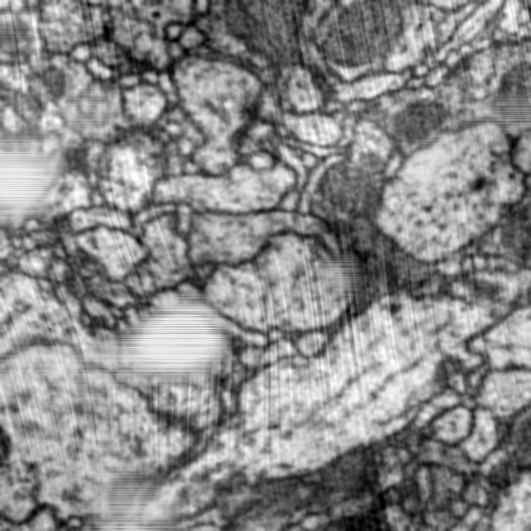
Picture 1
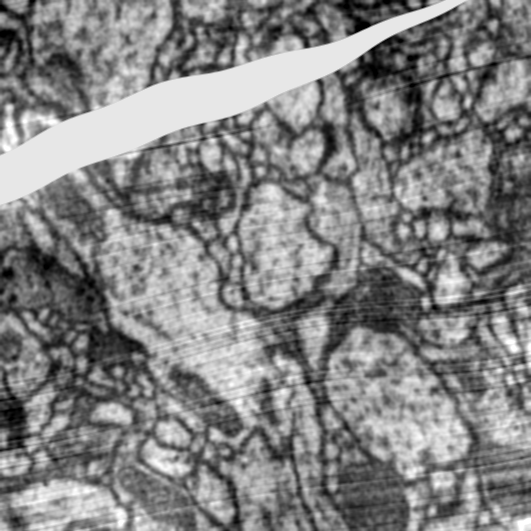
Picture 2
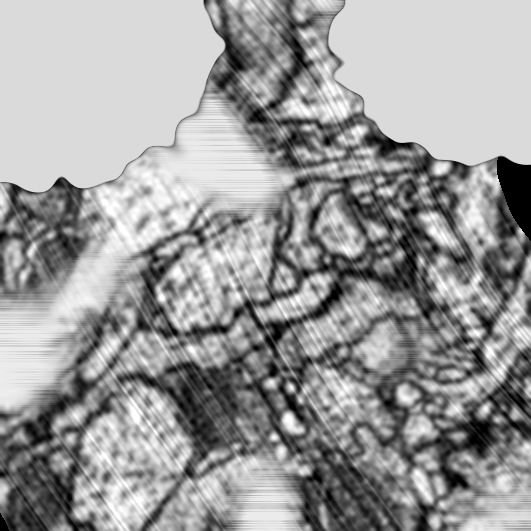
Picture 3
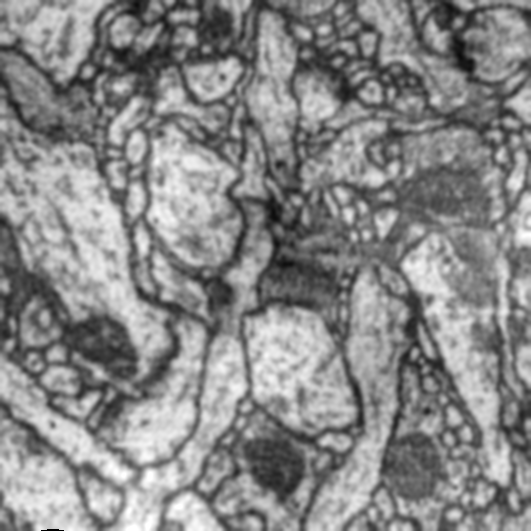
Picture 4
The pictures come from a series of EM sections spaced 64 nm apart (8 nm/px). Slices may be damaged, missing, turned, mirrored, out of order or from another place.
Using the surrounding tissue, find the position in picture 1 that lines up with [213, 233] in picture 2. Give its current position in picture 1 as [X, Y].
[243, 361]

